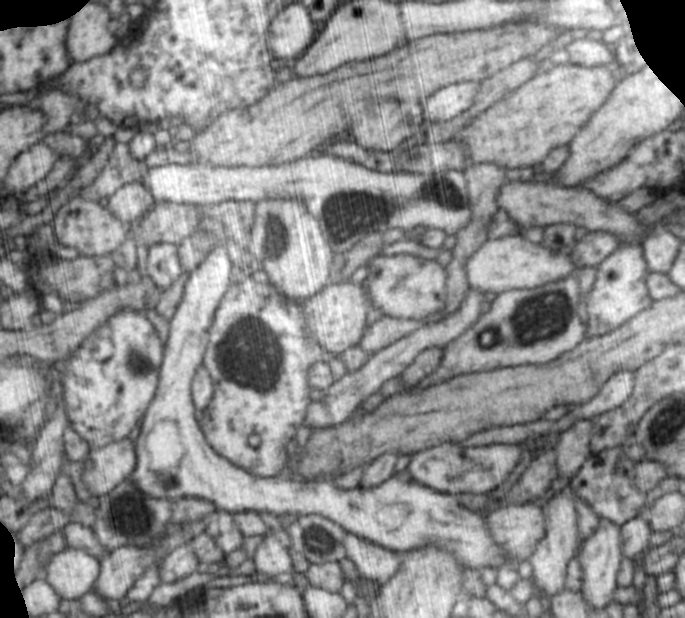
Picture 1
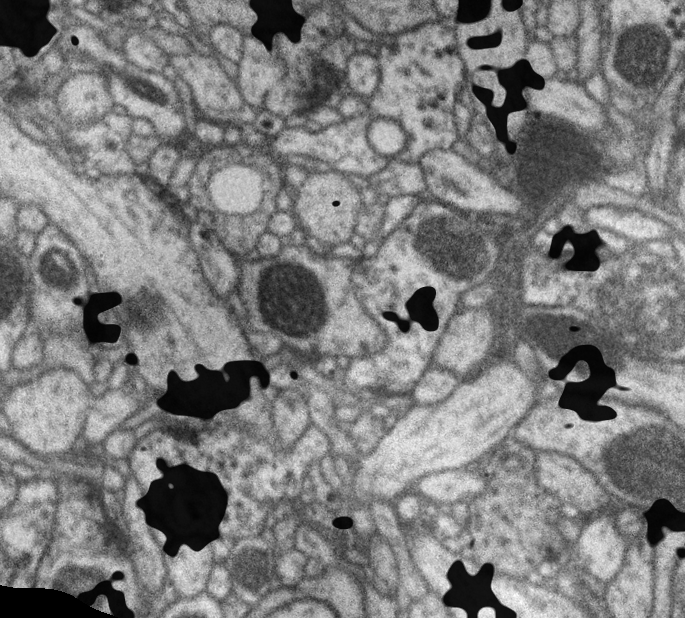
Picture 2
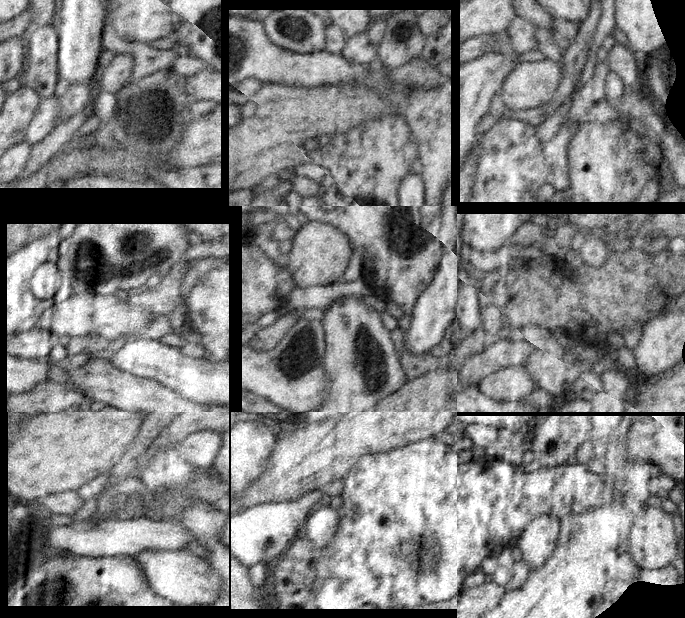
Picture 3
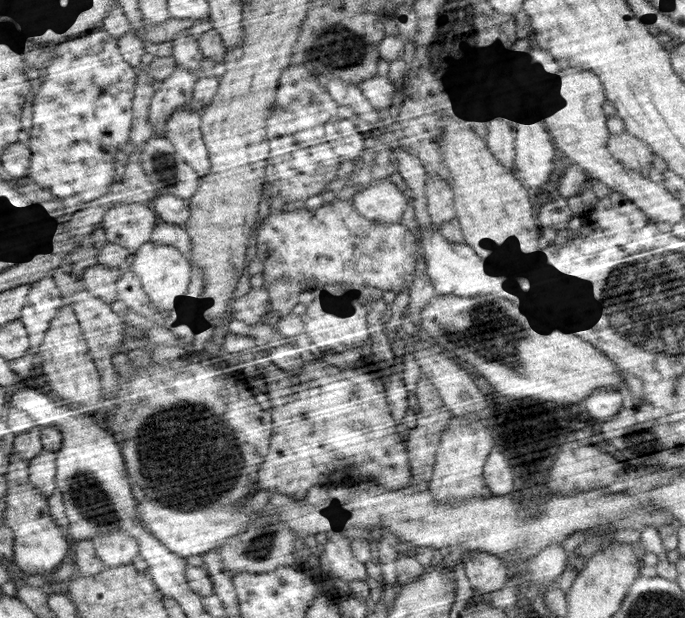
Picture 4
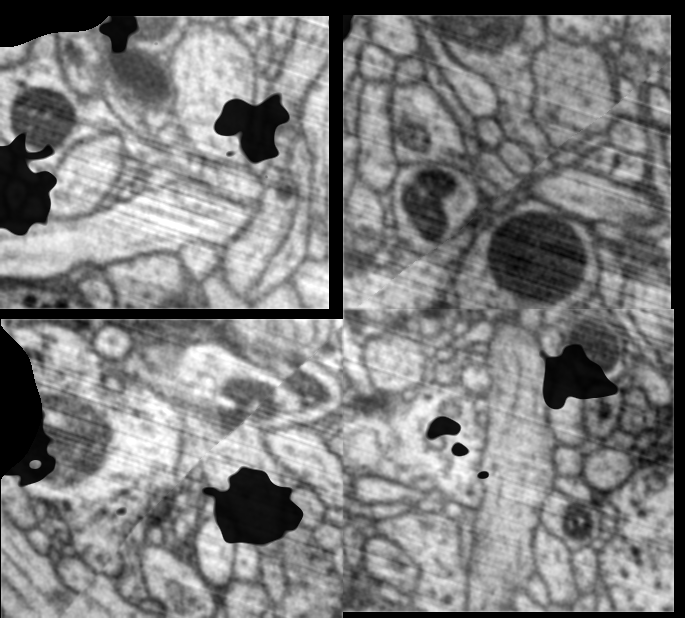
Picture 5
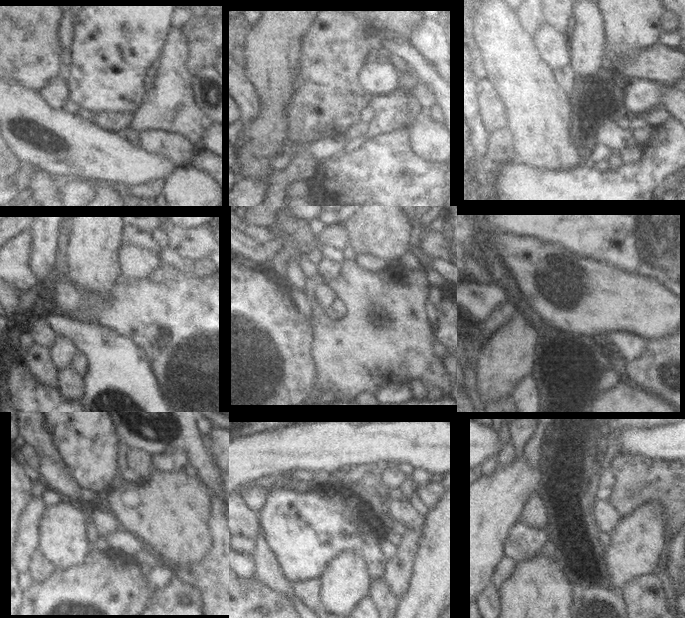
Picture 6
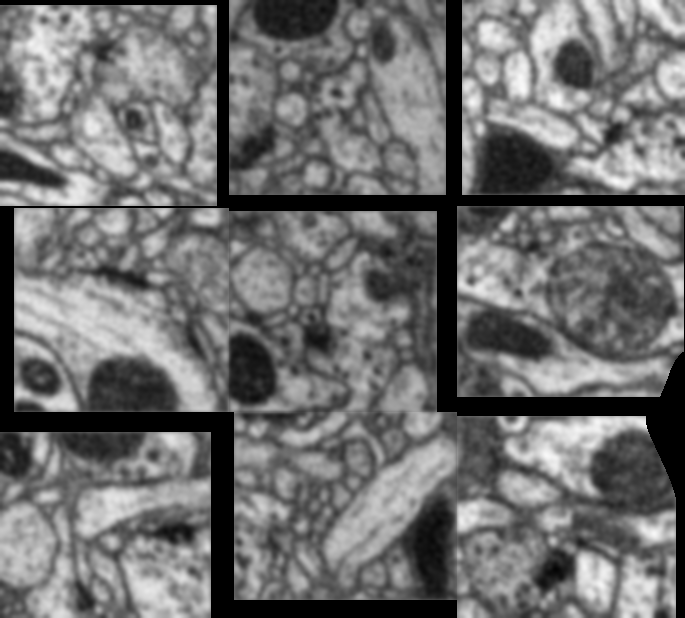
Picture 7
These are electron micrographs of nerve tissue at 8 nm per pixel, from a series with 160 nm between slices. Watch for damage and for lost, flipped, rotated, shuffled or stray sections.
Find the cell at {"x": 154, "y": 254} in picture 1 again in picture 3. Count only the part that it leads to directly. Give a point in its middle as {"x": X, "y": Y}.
{"x": 466, "y": 309}

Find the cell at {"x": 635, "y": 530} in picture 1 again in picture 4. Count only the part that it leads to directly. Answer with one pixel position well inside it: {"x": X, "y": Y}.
{"x": 39, "y": 546}

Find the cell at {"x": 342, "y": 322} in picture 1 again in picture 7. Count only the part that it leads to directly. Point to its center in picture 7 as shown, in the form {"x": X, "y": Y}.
{"x": 261, "y": 281}

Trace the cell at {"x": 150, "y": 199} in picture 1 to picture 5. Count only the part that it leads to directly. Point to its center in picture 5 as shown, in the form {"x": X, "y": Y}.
{"x": 246, "y": 567}

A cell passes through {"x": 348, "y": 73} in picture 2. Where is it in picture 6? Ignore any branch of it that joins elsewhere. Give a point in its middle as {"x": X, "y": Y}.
{"x": 377, "y": 76}

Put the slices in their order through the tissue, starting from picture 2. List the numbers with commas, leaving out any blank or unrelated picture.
2, 7, 6, 4, 5, 3, 1

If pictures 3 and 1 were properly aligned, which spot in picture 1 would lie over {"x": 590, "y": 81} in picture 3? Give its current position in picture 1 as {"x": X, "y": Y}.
{"x": 35, "y": 486}

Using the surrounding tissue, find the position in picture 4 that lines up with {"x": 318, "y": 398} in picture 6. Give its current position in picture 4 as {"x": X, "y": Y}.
{"x": 277, "y": 486}

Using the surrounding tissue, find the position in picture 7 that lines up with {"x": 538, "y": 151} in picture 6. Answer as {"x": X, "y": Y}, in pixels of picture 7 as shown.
{"x": 426, "y": 229}

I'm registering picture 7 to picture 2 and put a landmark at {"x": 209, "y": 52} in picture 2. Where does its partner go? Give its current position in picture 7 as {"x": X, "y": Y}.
{"x": 127, "y": 136}

